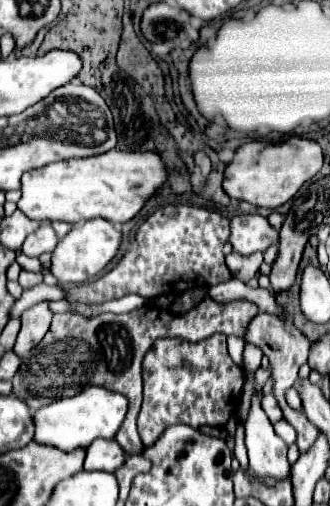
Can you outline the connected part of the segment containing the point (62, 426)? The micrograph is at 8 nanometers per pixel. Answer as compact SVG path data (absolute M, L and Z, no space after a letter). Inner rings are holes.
M87 387L85 391L63 397L35 413L35 441L51 443L63 451L73 451L75 447L89 447L95 439L113 439L129 411L129 399L121 393L109 391L105 387Z

